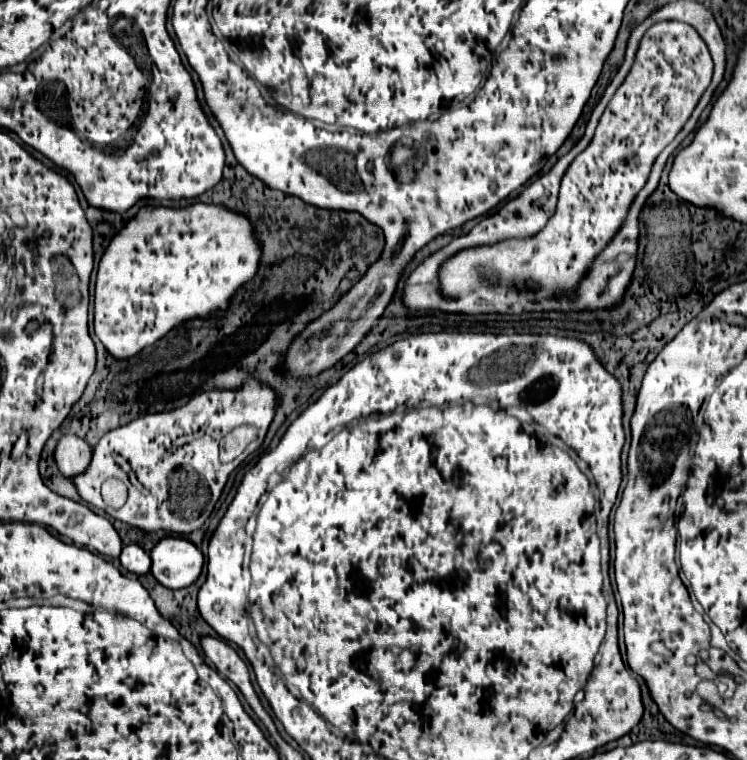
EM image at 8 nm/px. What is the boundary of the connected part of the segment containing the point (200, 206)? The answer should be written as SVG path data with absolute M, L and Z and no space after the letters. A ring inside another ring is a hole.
M195 203L189 205L185 209L169 209L169 207L143 207L139 211L139 215L129 221L109 243L109 247L105 249L103 255L103 263L101 263L101 271L97 273L97 285L95 285L95 335L99 337L99 341L105 345L105 349L115 357L115 359L129 359L133 355L137 355L139 349L153 345L157 339L161 339L165 333L171 331L171 327L181 325L185 321L189 321L189 317L207 317L213 309L225 309L229 305L229 299L235 295L235 291L247 283L249 279L255 277L257 273L257 263L259 263L259 255L261 255L261 247L255 239L255 231L249 223L249 219L245 219L243 215L237 215L233 211L227 211L221 205L205 205L205 203Z

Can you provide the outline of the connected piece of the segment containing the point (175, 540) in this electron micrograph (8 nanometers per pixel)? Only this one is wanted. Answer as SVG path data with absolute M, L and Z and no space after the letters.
M165 537L151 551L151 573L167 589L193 585L203 571L203 553L183 537Z

